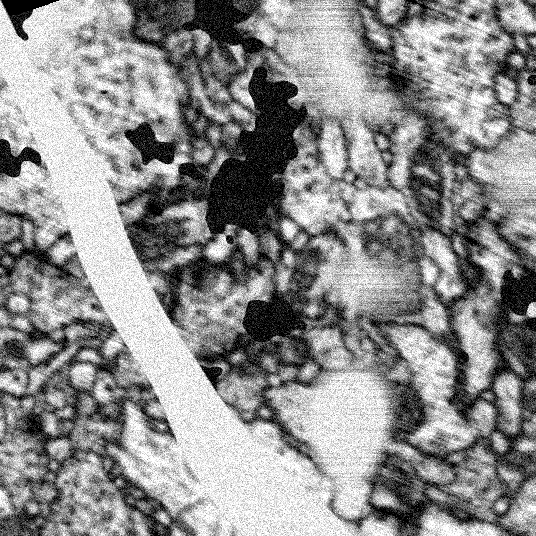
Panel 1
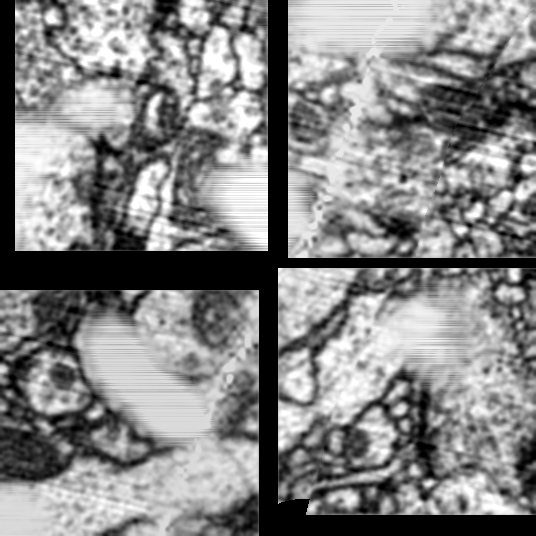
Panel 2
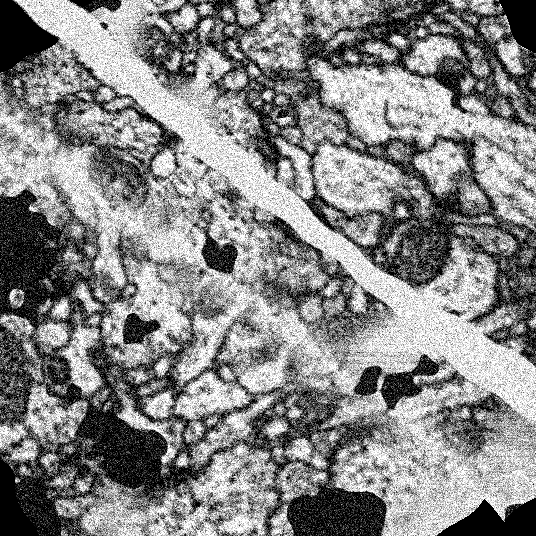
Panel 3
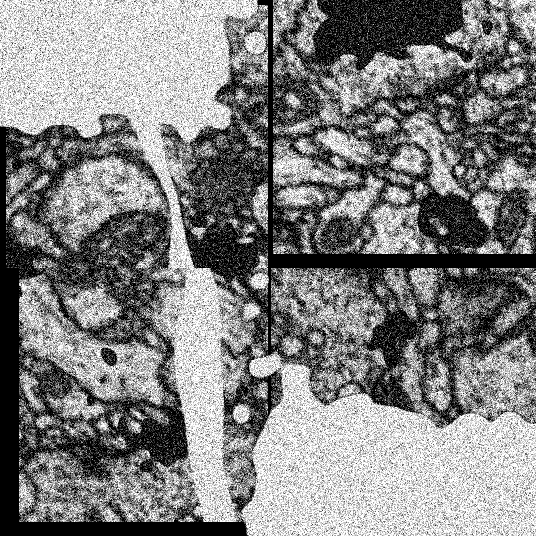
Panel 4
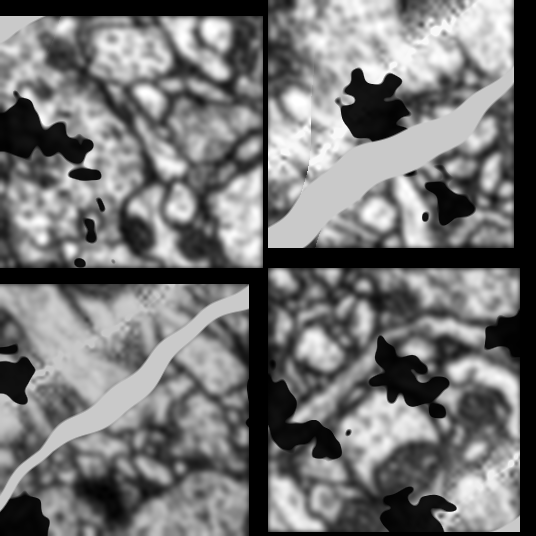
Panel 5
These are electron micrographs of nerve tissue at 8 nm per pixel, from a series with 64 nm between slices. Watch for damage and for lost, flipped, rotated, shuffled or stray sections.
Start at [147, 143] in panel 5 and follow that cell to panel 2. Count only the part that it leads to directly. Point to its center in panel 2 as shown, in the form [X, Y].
[305, 54]

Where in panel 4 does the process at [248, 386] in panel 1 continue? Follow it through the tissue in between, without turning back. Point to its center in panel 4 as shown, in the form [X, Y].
[231, 374]

